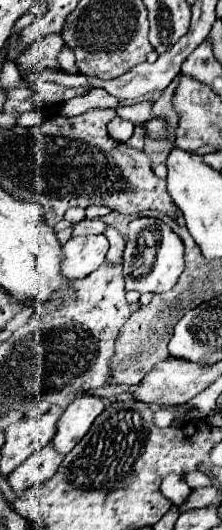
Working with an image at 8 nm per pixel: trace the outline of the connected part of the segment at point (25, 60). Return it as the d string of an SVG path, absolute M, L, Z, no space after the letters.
M60 32L48 34L40 42L36 42L36 46L32 44L32 48L26 54L18 56L16 64L18 64L20 72L24 72L24 70L40 72L44 68L60 68L58 54L60 54L62 46L64 46L64 40L62 40Z

